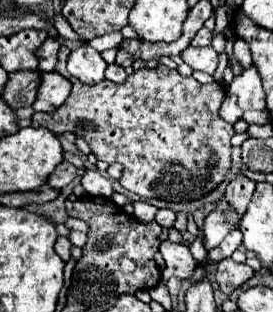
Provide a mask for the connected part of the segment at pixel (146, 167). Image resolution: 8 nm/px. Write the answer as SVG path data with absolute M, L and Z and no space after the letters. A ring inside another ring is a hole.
M66 44L60 46L56 72L62 74L72 82L72 92L68 100L56 108L54 112L34 112L32 126L34 128L48 128L54 134L74 132L90 144L98 160L106 162L120 162L124 166L124 174L120 184L142 196L142 198L160 198L168 202L182 202L182 200L196 200L214 190L222 180L224 174L230 170L230 138L234 136L232 124L224 122L218 116L218 110L226 98L226 90L222 84L200 84L198 80L184 78L178 70L170 70L164 64L158 68L140 68L124 84L114 84L110 80L102 80L98 84L80 84L74 76L66 70L66 58L70 48Z

